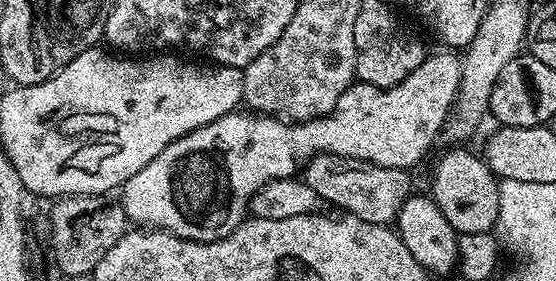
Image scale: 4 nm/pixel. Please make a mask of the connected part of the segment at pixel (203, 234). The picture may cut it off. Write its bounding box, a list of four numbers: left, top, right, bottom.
[120,49,461,243]

